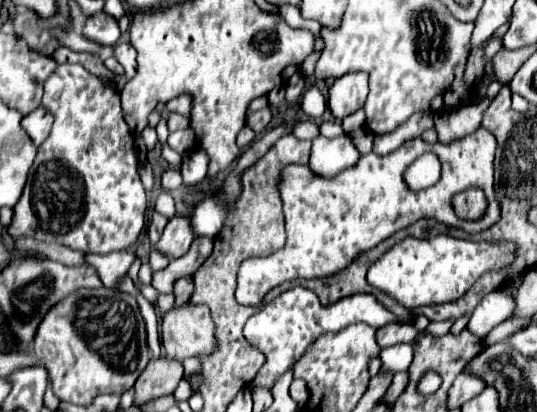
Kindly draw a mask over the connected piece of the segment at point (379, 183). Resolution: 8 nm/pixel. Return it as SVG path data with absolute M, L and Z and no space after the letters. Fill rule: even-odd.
M479 128L477 132L461 140L455 140L447 146L427 144L421 138L413 138L387 156L369 152L361 156L361 160L353 168L347 168L333 178L323 178L315 174L309 166L299 164L287 166L283 170L281 182L287 244L275 254L269 254L265 258L249 258L239 266L237 274L239 304L257 306L271 288L293 278L331 276L337 270L346 268L363 250L371 250L373 246L389 238L393 232L407 228L409 224L421 218L433 218L441 224L471 232L487 230L489 226L495 224L495 218L499 218L501 212L501 204L497 200L499 197L494 191L495 148L497 148L495 136L489 130ZM425 152L437 154L441 162L441 180L431 188L413 192L407 186L403 174L413 162L413 156L421 156ZM477 186L483 190L488 205L488 198L495 198L495 206L489 206L487 214L479 222L461 220L451 206L451 198L461 190Z

